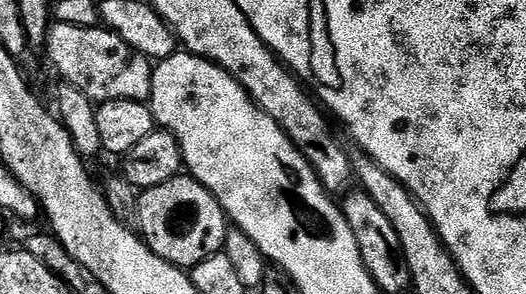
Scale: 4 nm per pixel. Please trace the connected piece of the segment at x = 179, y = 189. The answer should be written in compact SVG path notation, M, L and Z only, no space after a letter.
M187 174L170 178L170 182L162 182L162 186L143 189L139 193L135 223L138 225L139 235L144 243L150 250L154 250L154 254L158 254L158 258L185 270L191 270L194 266L198 266L198 262L206 258L217 256L223 249L230 227L230 221L224 215L218 198L214 198L214 194L206 190L206 186L202 186L195 178Z

